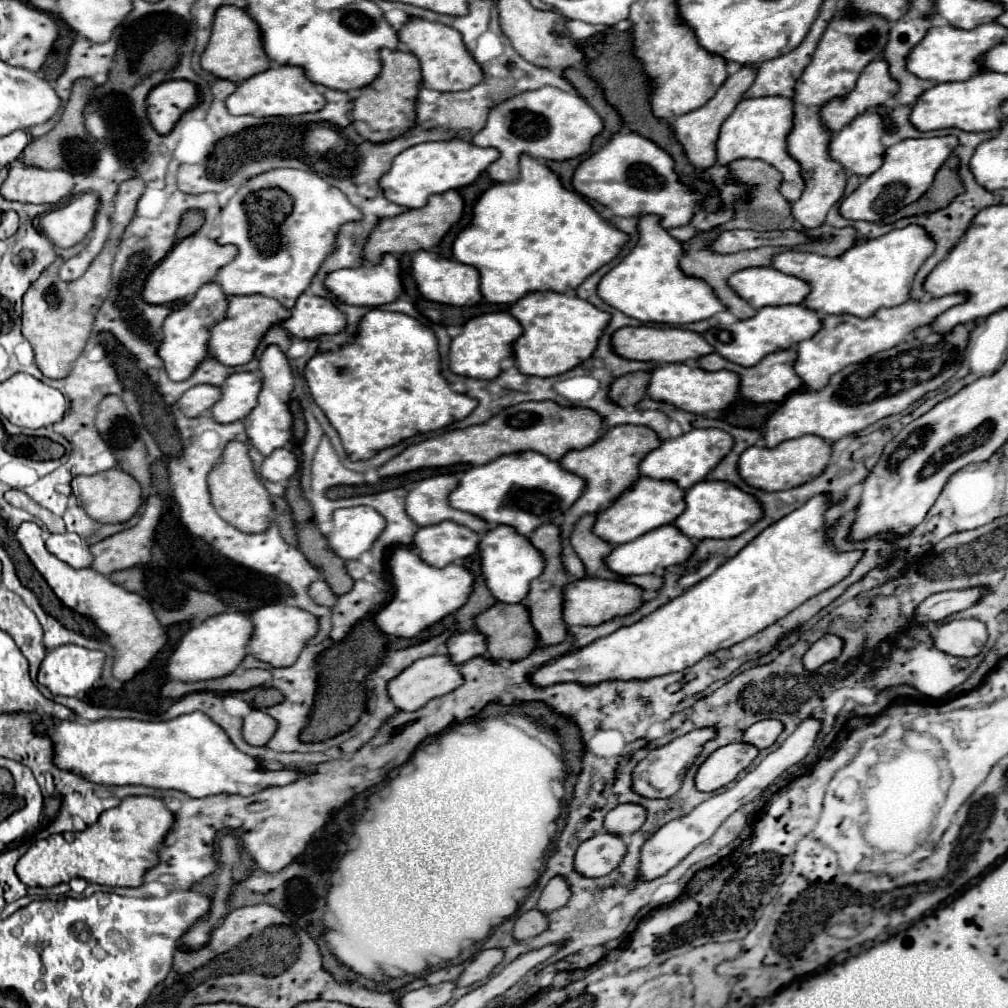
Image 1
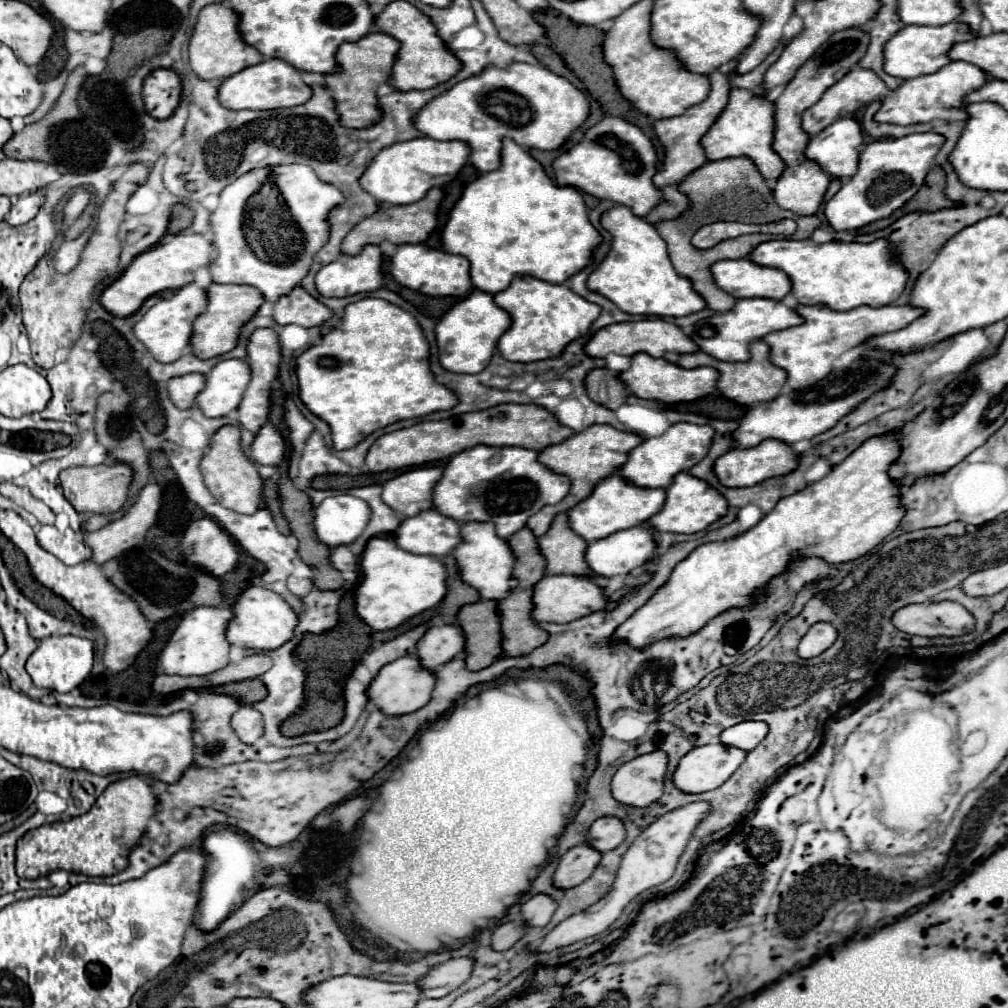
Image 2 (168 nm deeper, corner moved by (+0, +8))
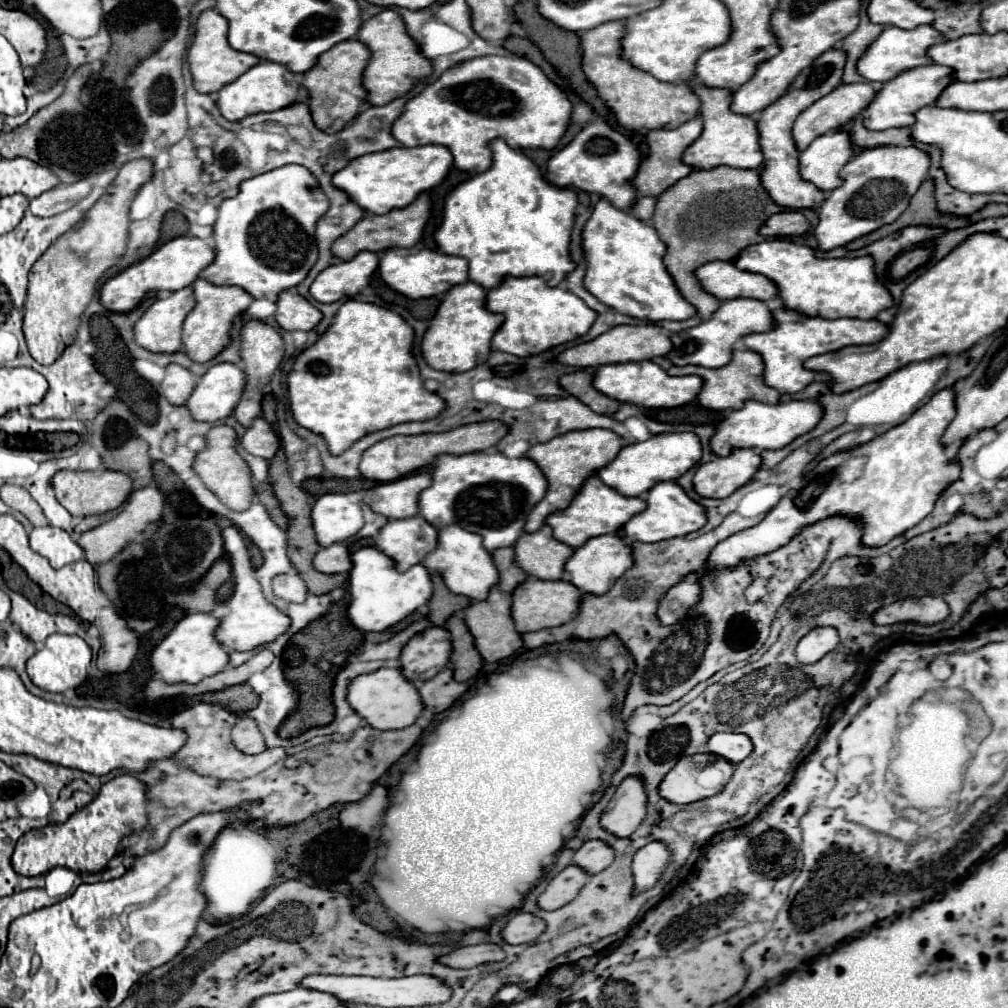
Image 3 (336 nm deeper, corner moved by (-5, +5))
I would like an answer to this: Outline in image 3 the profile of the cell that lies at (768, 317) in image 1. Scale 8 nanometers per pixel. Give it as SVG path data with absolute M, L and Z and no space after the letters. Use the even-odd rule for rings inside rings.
M730 299L722 301L722 305L714 311L714 315L708 321L702 321L700 325L672 333L672 351L666 355L666 359L672 365L700 365L700 367L724 367L732 359L732 345L734 341L742 339L750 333L764 333L774 327L774 319L770 309L764 301L758 299Z

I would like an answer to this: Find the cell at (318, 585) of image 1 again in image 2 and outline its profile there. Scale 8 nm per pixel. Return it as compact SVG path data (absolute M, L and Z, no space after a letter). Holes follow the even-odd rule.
M293 576L287 580L287 586L289 586L289 590L291 590L295 596L299 596L299 598L307 596L307 594L313 590L311 580L299 580L299 578L293 578Z

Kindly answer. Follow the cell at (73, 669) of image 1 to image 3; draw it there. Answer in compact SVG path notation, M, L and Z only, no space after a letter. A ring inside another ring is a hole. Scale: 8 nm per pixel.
M50 635L44 641L44 647L28 659L26 673L32 679L32 683L38 685L40 689L52 693L64 693L66 689L76 689L86 679L90 661L92 661L92 651L88 643L78 635Z

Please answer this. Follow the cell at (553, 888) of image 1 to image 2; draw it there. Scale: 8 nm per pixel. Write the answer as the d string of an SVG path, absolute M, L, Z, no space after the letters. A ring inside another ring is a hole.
M535 894L521 906L521 916L529 926L545 926L549 924L557 902L549 894Z

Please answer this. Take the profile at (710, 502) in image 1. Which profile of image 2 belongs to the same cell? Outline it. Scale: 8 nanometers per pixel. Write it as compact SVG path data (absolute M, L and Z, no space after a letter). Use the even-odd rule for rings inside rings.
M681 472L675 476L673 484L667 488L667 500L659 514L655 514L647 524L659 532L683 532L695 534L705 530L709 524L717 522L727 514L727 498L705 480L691 476L689 472Z

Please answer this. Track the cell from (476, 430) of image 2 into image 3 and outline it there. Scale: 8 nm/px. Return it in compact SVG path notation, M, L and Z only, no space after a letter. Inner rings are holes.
M484 421L484 423L472 423L472 425L464 425L446 433L424 433L424 435L412 435L412 437L404 437L404 435L396 435L396 437L388 437L380 443L374 443L372 447L368 447L368 451L364 451L362 459L360 459L360 475L370 479L370 481L396 481L400 477L404 477L410 471L416 471L420 467L426 467L434 461L434 457L438 455L464 455L464 453L474 453L474 451L490 451L500 437L504 437L508 431L508 427L500 421Z

